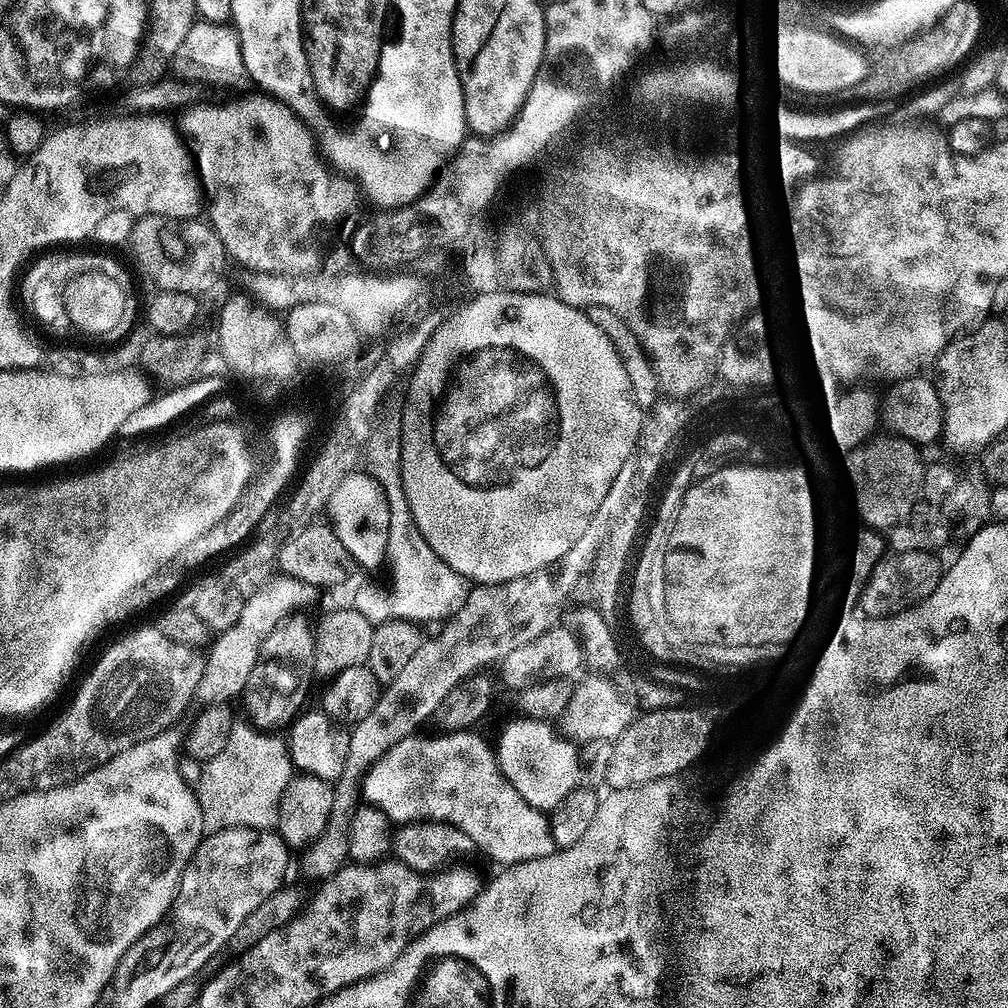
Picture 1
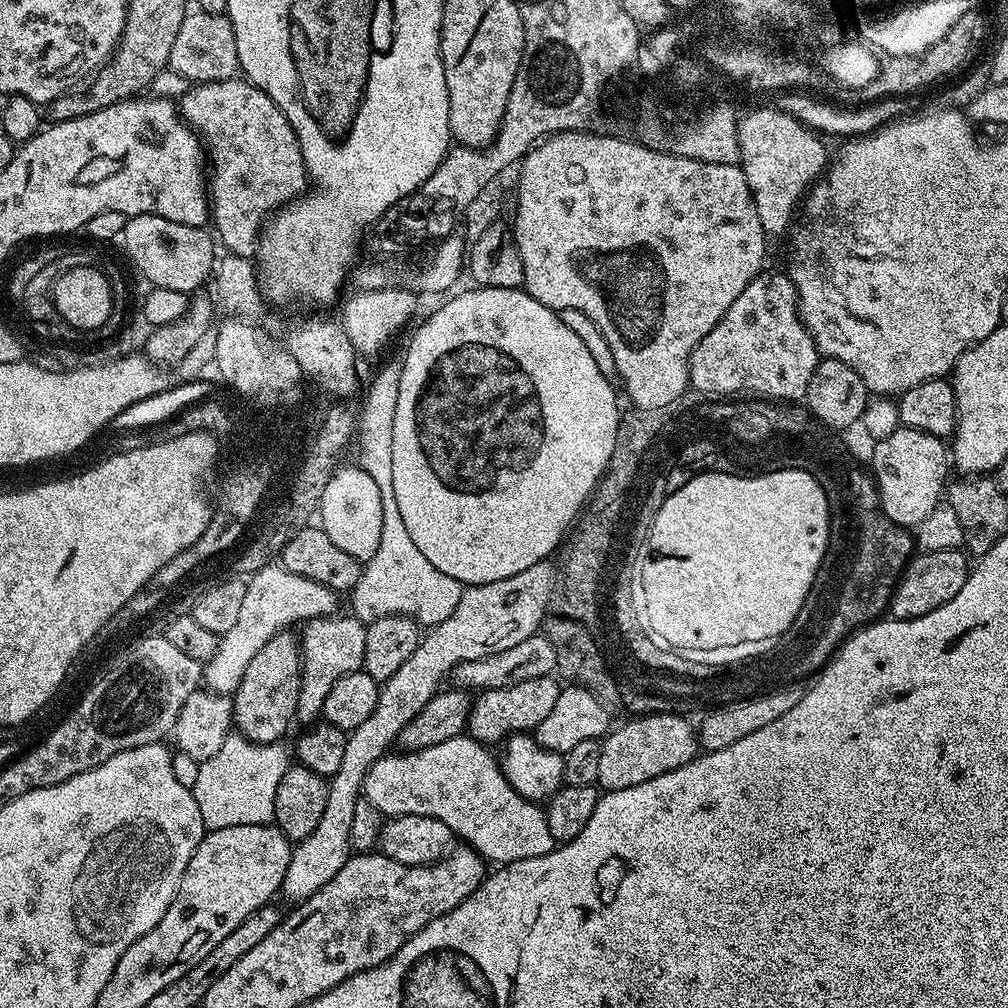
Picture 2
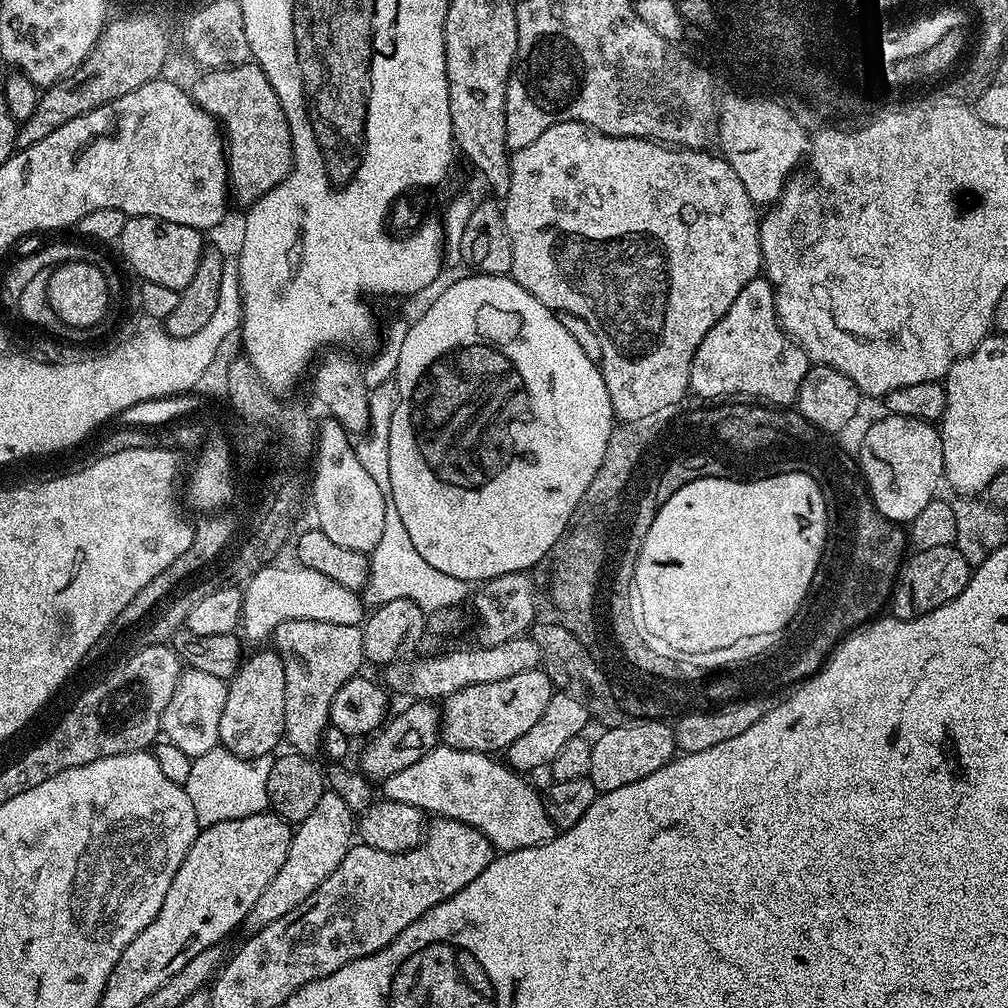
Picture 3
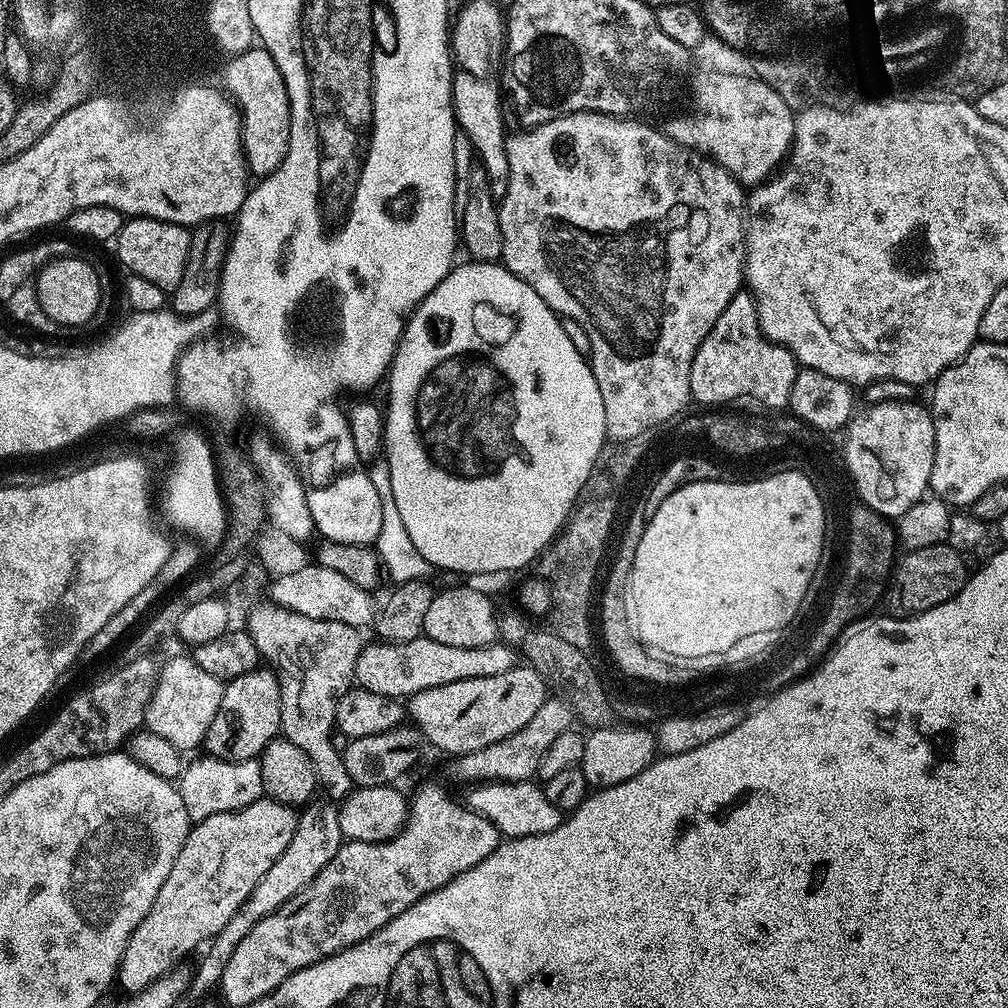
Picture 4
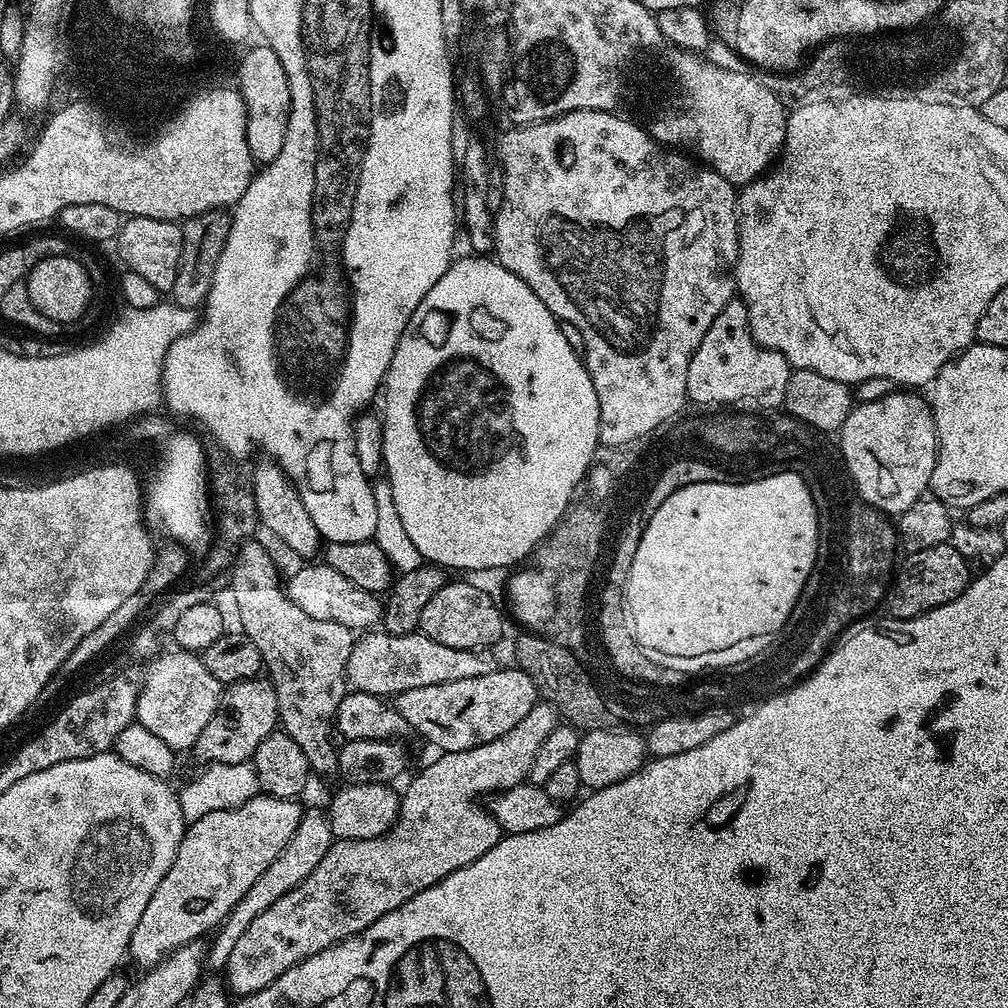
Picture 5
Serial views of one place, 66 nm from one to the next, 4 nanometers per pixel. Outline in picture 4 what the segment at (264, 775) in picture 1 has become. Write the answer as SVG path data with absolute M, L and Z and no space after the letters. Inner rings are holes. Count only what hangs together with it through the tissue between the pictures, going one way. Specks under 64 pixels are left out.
M207 754L201 756L201 760L196 760L193 764L191 761L185 767L178 781L182 802L186 802L186 812L193 822L210 818L210 814L242 810L264 796L259 759L220 760Z

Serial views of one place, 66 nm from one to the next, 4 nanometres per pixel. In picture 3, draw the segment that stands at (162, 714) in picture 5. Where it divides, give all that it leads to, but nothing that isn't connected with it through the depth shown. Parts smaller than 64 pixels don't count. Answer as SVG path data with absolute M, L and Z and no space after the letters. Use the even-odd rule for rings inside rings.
M191 670L181 671L180 681L174 690L174 698L170 698L164 711L162 732L167 743L178 746L178 750L184 751L193 758L217 747L220 744L218 724L222 722L222 710L226 706L227 693L227 683L214 678L214 674L202 674Z

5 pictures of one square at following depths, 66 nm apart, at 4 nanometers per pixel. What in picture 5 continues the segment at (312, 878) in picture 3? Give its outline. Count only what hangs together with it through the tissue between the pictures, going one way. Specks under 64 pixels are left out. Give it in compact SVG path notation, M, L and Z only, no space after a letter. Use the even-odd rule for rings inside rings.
M305 811L298 822L298 830L294 830L290 842L286 842L286 846L282 846L282 854L278 854L278 858L274 858L274 862L270 862L270 866L266 866L266 871L260 875L258 882L254 882L254 886L250 886L250 890L246 890L246 894L242 894L242 898L238 898L238 902L232 907L223 924L215 929L214 935L211 937L212 944L210 940L206 948L206 964L209 969L227 969L230 953L234 951L234 945L238 943L238 938L242 938L242 934L250 927L250 922L254 922L254 918L258 918L258 914L262 914L262 910L274 906L274 902L278 902L278 898L282 898L282 894L290 894L290 890L294 890L294 886L301 884L314 870L314 866L318 866L318 862L322 862L322 857L325 856L326 850L330 850L333 842L334 837L327 811Z

